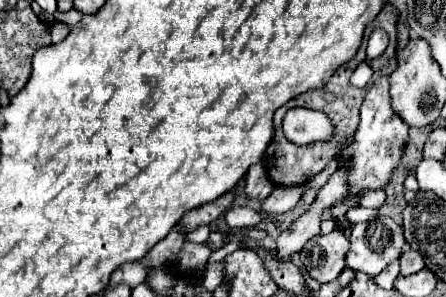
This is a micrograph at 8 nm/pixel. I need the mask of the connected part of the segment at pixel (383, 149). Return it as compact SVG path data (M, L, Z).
M381 77L365 95L365 101L361 105L361 121L357 131L353 133L351 141L343 147L339 155L339 163L347 165L349 169L349 183L347 183L347 199L335 203L335 207L329 209L329 213L335 217L335 223L339 229L349 231L351 223L345 217L345 213L359 205L359 193L367 189L385 189L391 181L391 173L397 169L399 159L403 155L403 147L409 139L409 125L399 119L391 111L389 105L389 77Z

